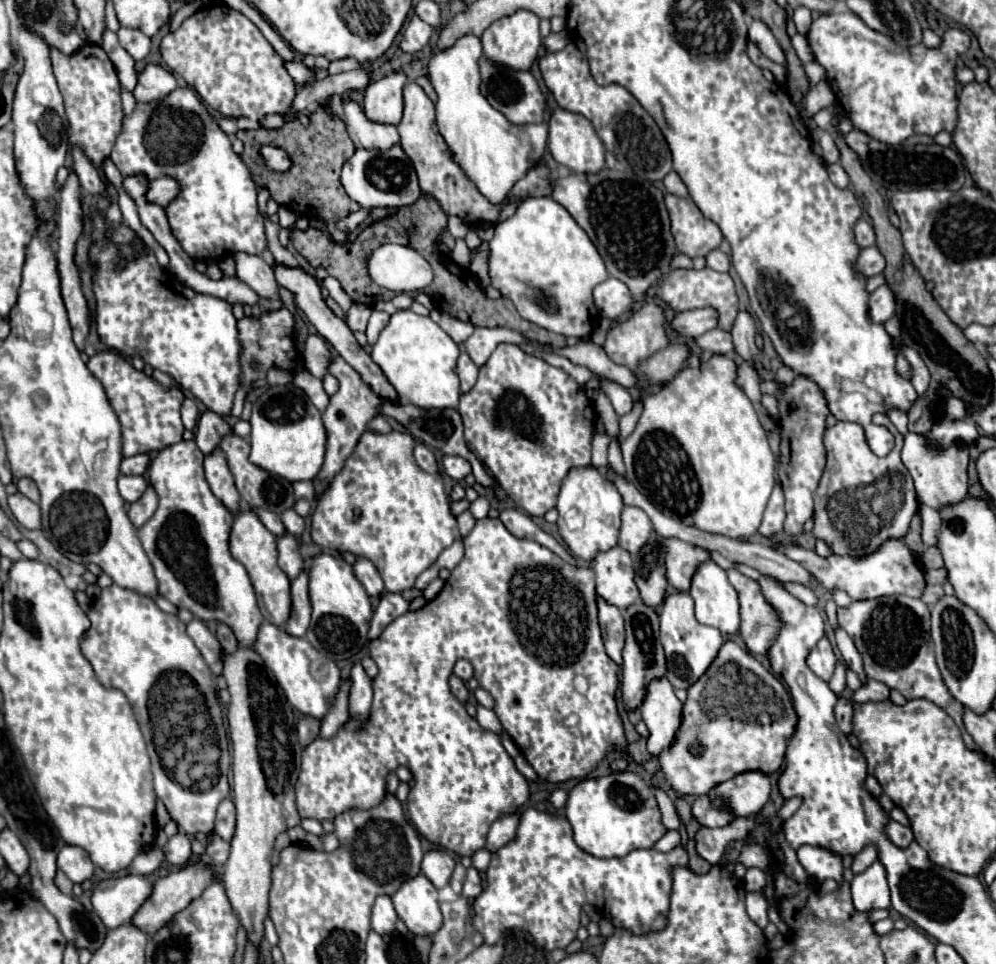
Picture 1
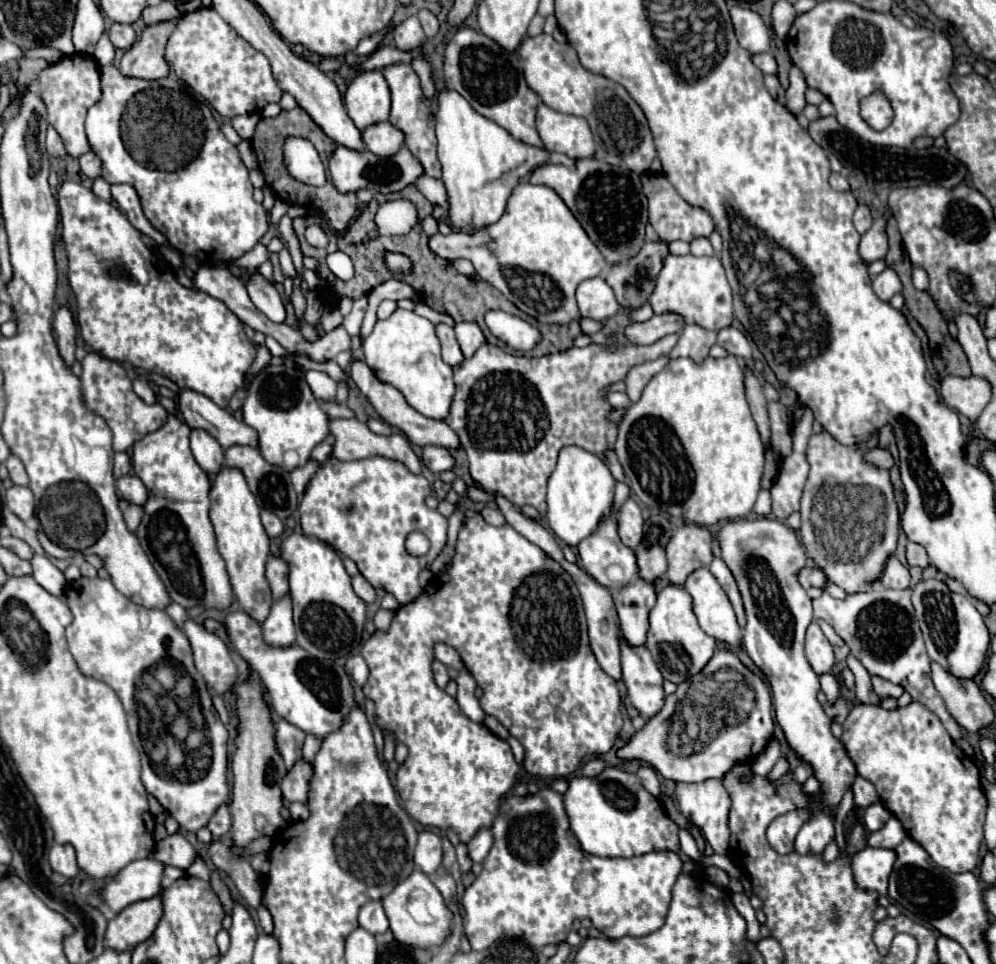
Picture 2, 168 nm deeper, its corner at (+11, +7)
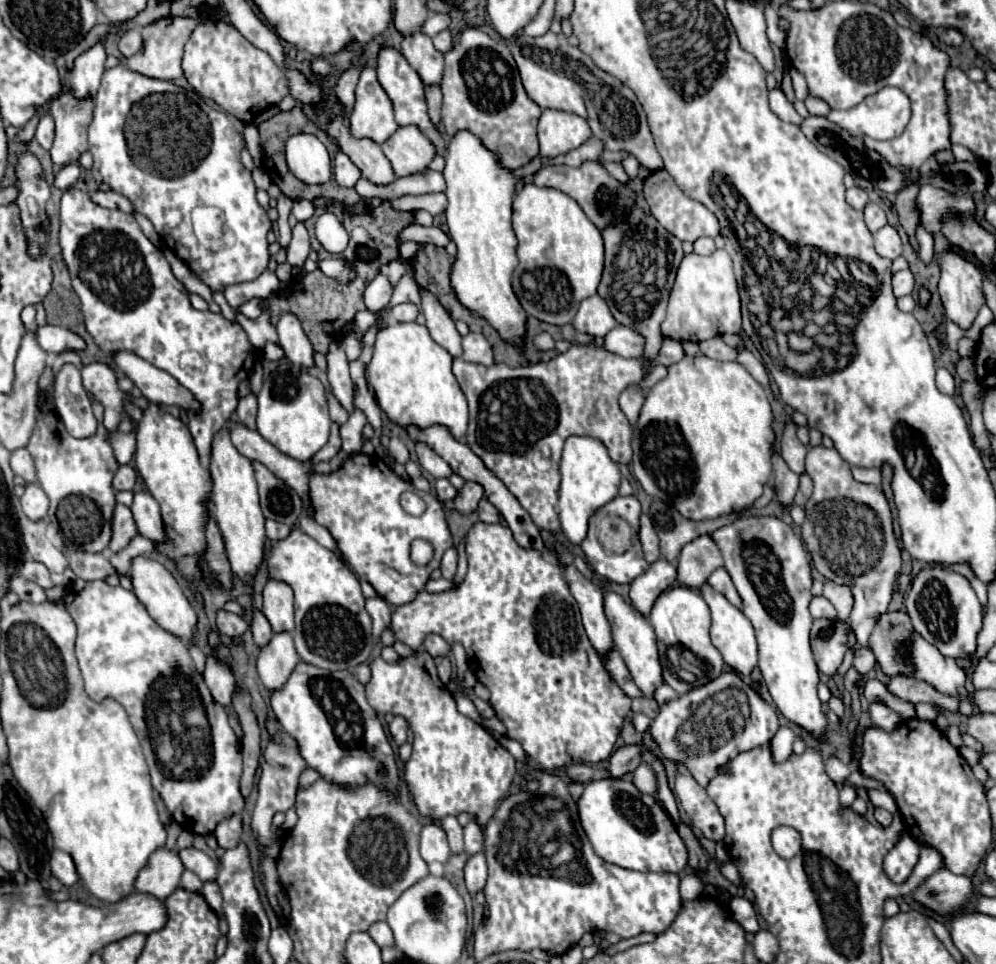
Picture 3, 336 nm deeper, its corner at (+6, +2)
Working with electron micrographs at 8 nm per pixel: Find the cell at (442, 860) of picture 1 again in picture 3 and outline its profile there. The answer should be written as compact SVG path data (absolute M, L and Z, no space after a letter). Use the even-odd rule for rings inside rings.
M427 824L423 826L421 832L421 856L427 864L431 862L445 862L451 856L449 844L447 844L447 836L445 830L437 824Z

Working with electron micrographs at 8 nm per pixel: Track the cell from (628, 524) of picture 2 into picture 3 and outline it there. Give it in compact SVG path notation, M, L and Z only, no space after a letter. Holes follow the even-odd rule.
M645 514L641 516L639 540L641 540L641 544L643 544L643 552L645 552L647 562L649 562L649 564L655 562L655 560L661 556L661 552L659 552L659 536L657 536L657 532L655 532L655 528L653 528L651 518L645 516Z

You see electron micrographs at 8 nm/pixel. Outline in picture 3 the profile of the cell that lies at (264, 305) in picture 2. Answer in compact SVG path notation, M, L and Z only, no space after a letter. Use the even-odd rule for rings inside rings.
M283 314L279 324L277 324L277 334L279 334L279 344L285 352L285 358L297 366L303 368L313 368L313 346L311 340L307 338L305 330L301 328L301 322L293 314Z

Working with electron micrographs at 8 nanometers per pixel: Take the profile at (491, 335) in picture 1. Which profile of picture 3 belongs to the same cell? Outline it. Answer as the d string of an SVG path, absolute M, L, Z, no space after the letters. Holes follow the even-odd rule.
M469 332L469 334L463 338L463 354L461 354L461 358L463 358L465 362L491 366L491 364L493 364L491 344L485 340L485 336L483 336L481 332Z

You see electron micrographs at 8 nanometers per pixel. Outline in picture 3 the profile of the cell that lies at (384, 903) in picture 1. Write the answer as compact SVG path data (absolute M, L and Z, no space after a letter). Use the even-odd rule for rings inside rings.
M375 922L375 924L369 928L369 936L373 938L373 942L375 942L379 948L391 948L391 946L395 946L395 942L393 942L393 932L391 932L391 928L387 926L387 922Z

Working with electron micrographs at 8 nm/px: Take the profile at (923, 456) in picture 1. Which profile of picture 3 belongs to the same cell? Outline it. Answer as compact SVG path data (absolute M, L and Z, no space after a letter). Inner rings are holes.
M851 468L853 478L861 484L873 484L873 486L881 486L881 470L879 468Z

